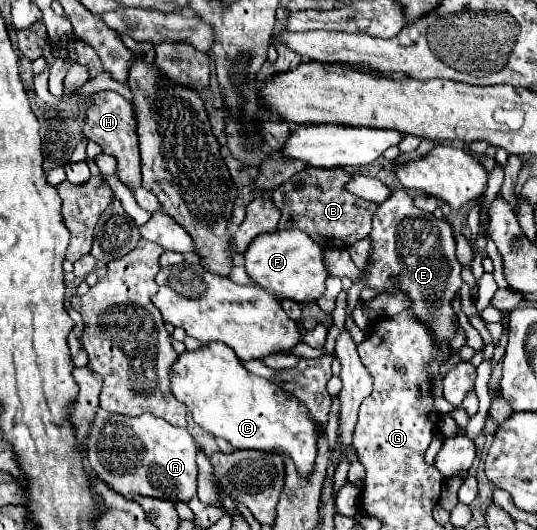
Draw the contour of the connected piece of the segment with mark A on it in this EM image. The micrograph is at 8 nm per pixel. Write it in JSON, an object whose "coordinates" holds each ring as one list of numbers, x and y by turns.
{"coordinates":[[98,407,86,445,86,457,96,477,126,499,134,495,148,495,168,501,188,501,196,495,198,447,188,429,174,427,168,421,154,417,152,413,126,417]]}

